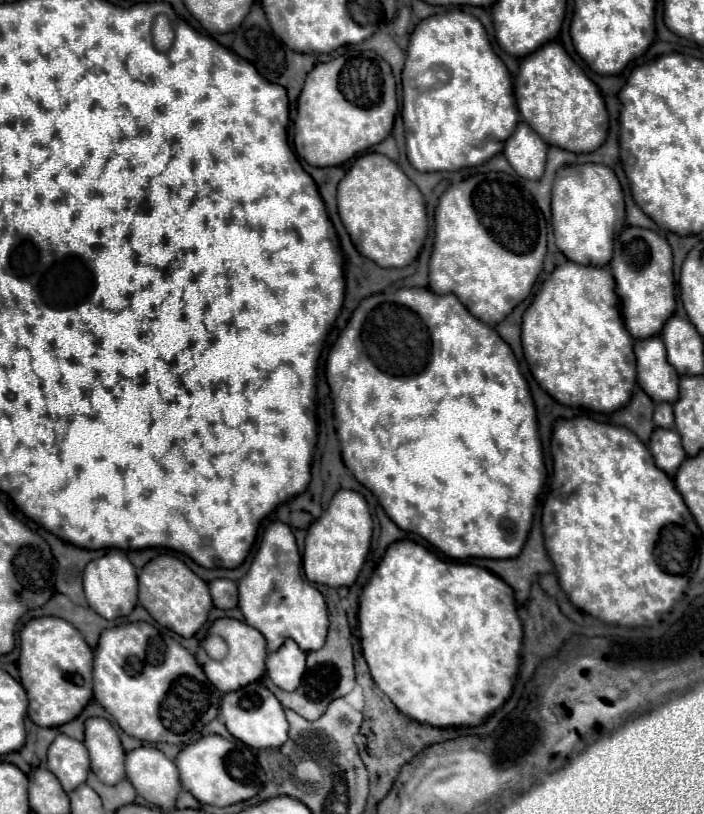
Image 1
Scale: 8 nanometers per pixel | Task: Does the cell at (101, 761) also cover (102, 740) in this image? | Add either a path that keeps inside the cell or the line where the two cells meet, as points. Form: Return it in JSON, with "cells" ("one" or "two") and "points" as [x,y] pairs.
{"cells":"one","points":[[113,752]]}

